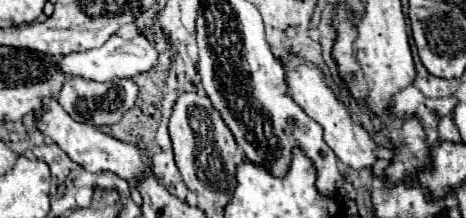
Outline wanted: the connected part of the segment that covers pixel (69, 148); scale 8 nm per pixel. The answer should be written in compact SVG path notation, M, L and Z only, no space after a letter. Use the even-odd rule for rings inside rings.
M44 97L42 99L42 109L40 109L40 117L34 121L34 125L38 127L38 131L52 139L62 151L66 151L70 155L72 161L76 161L78 165L82 165L86 171L90 173L98 173L98 171L112 171L116 175L120 175L126 181L136 181L142 175L140 163L142 163L142 153L138 147L122 143L110 135L104 135L98 127L94 125L86 125L86 123L76 123L54 97Z

